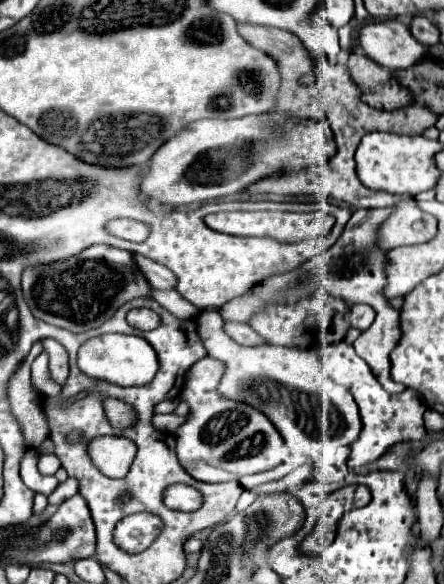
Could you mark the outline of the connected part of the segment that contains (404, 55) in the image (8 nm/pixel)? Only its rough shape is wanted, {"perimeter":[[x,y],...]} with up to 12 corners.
{"perimeter":[[401,19],[367,23],[357,45],[391,71],[427,57]]}

